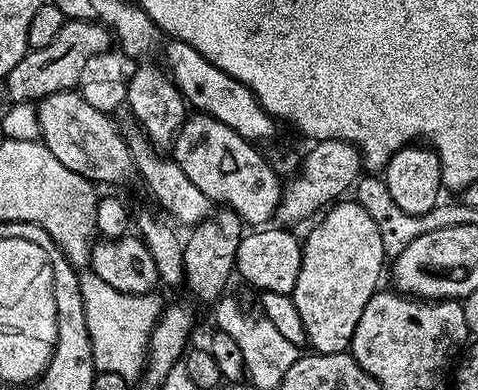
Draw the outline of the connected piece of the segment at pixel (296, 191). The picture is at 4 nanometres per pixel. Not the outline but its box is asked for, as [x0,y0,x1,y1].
[275,139,363,222]

